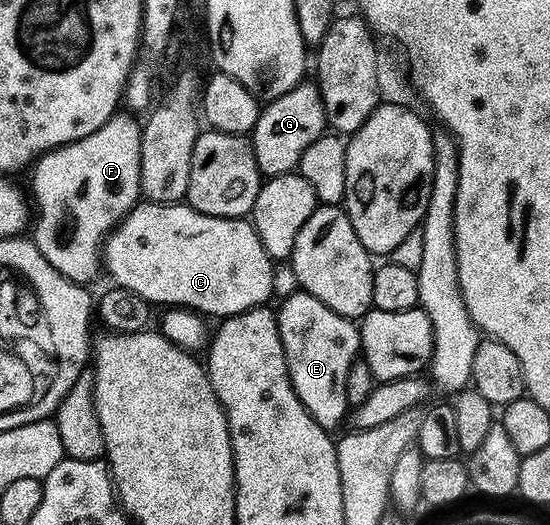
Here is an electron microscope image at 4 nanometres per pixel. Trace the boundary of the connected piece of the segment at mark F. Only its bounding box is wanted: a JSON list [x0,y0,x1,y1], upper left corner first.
[30,111,141,283]

